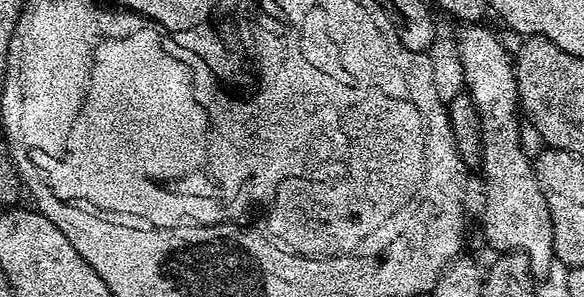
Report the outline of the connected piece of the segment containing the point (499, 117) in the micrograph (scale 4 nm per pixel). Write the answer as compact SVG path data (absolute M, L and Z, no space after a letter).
M467 22L457 32L461 66L464 68L466 91L472 98L480 114L483 131L483 166L482 178L487 179L487 201L483 204L483 232L487 235L486 243L497 253L520 252L529 257L531 272L537 278L549 274L550 264L557 260L555 249L555 231L551 221L551 211L547 205L547 196L541 194L541 186L535 177L532 161L520 140L521 105L519 103L519 87L515 81L515 66L512 57L507 57L507 48L479 22Z

